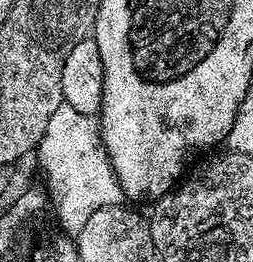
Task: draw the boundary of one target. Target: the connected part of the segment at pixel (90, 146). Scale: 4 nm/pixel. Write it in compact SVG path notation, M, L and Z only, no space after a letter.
M65 102L50 116L50 124L46 124L46 132L38 147L40 154L40 170L44 173L43 189L46 191L54 211L55 221L60 223L60 229L69 236L78 236L82 228L86 228L86 220L98 212L98 208L109 205L113 201L112 189L117 189L116 176L108 153L104 151L104 141L100 138L100 124L93 115L77 112Z

